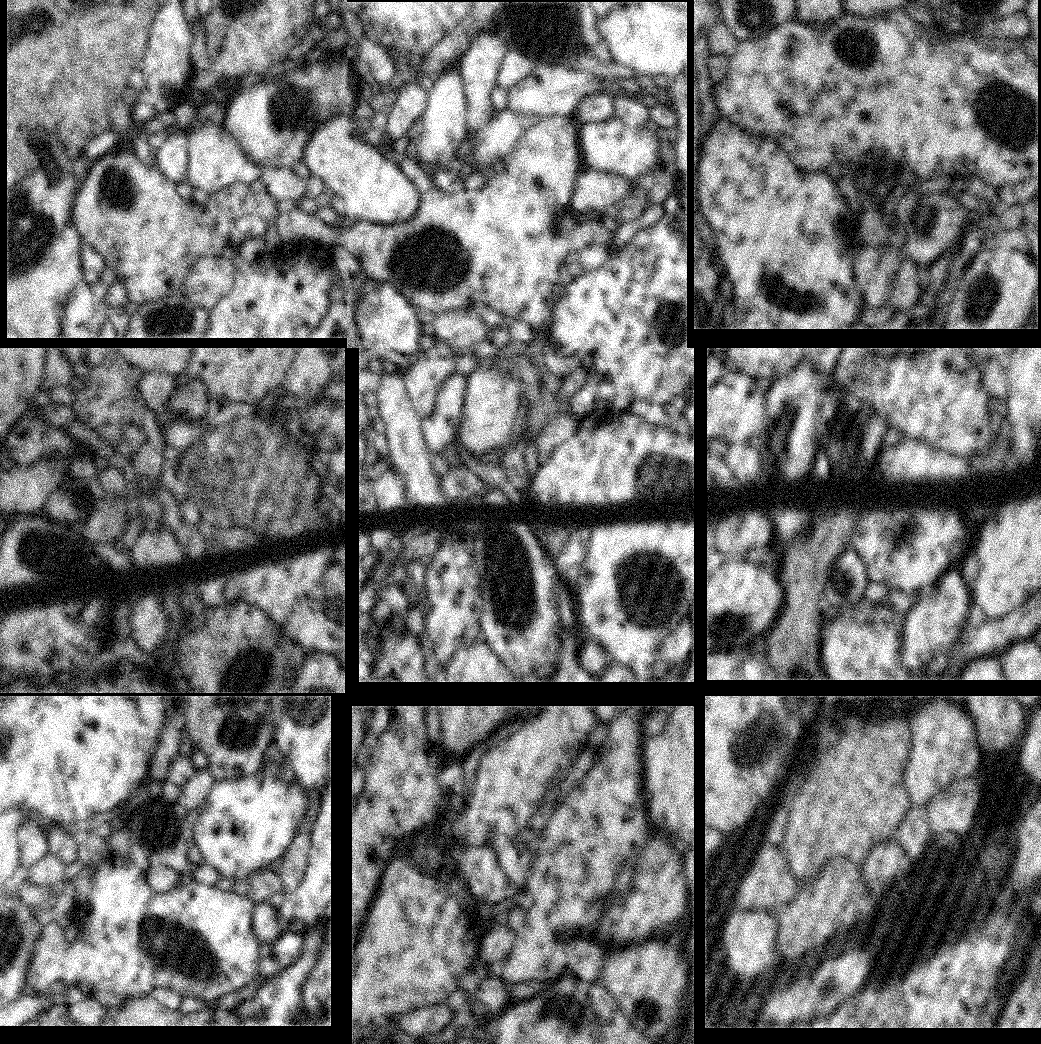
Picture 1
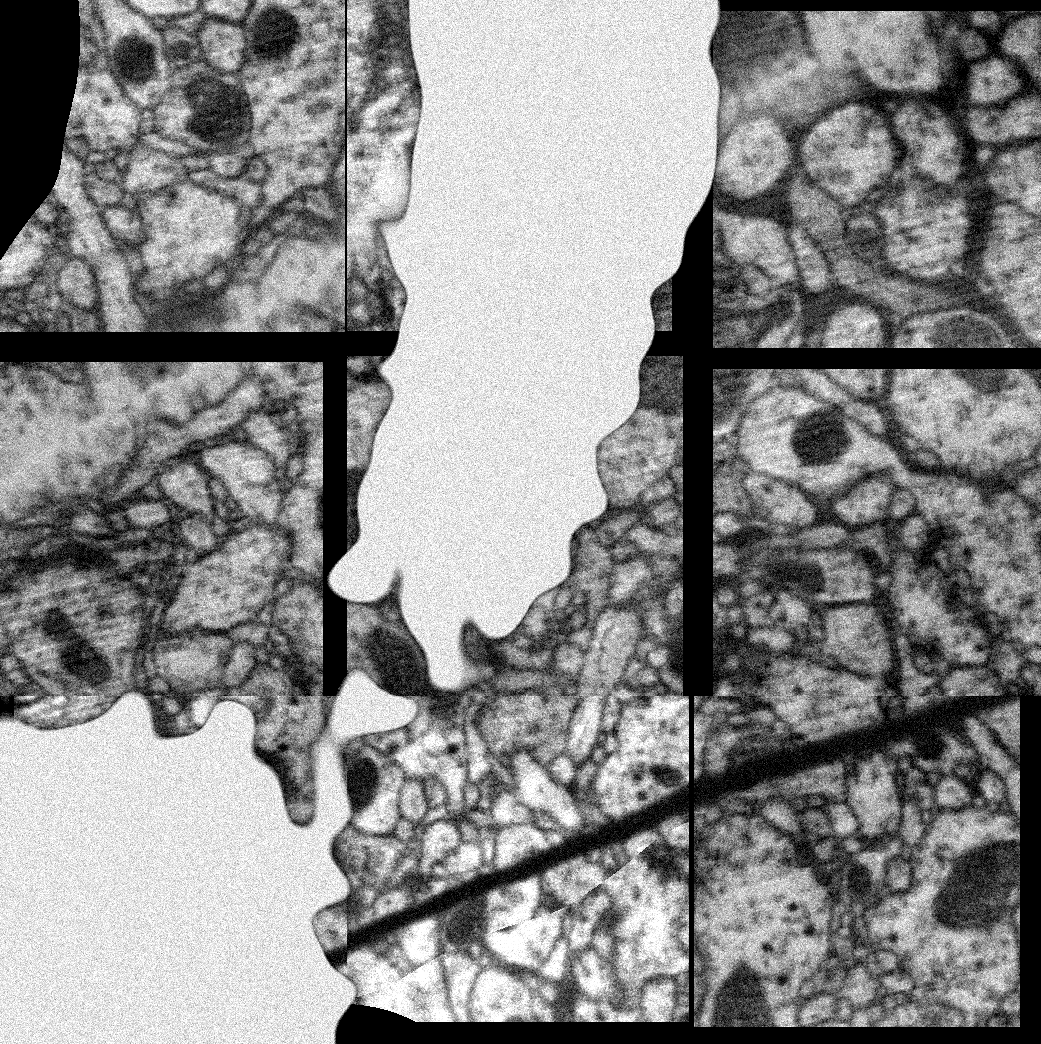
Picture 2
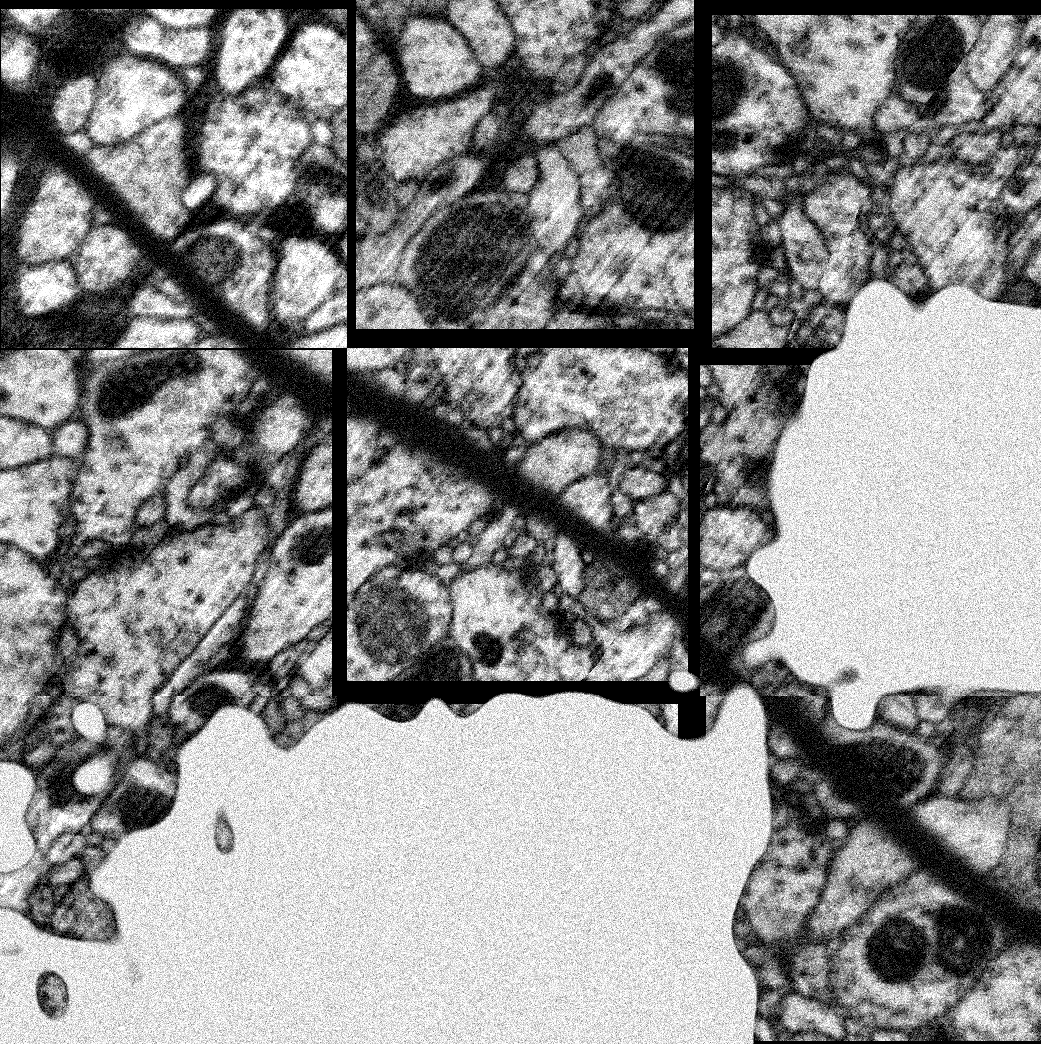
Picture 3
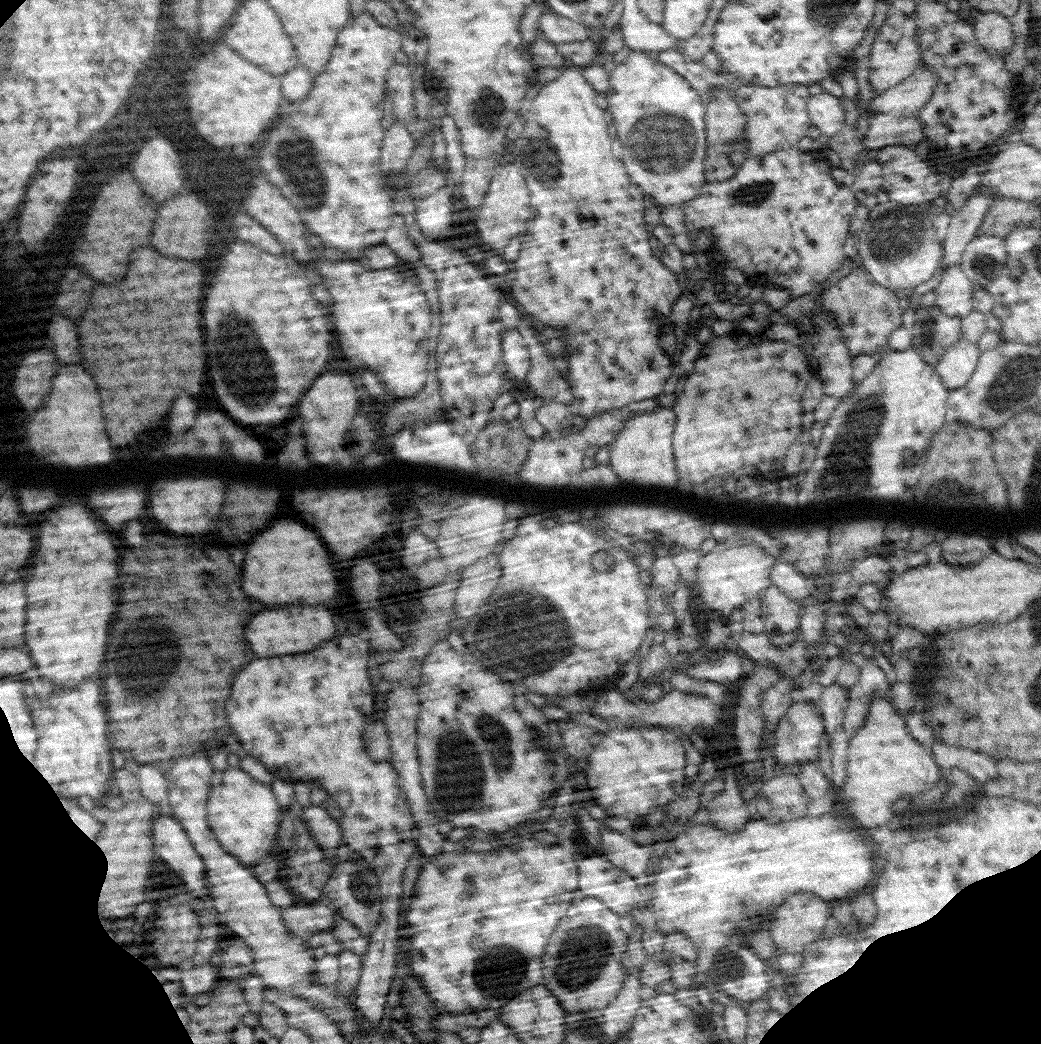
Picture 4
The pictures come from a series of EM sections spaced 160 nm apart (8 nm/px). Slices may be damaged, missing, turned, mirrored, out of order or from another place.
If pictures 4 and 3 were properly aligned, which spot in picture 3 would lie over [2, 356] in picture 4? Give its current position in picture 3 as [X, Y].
[42, 96]

